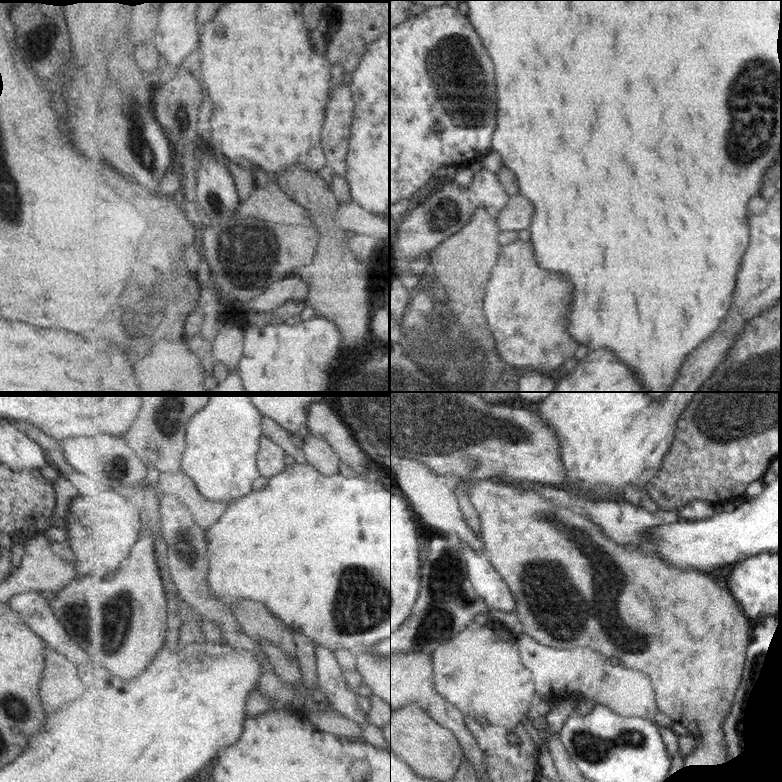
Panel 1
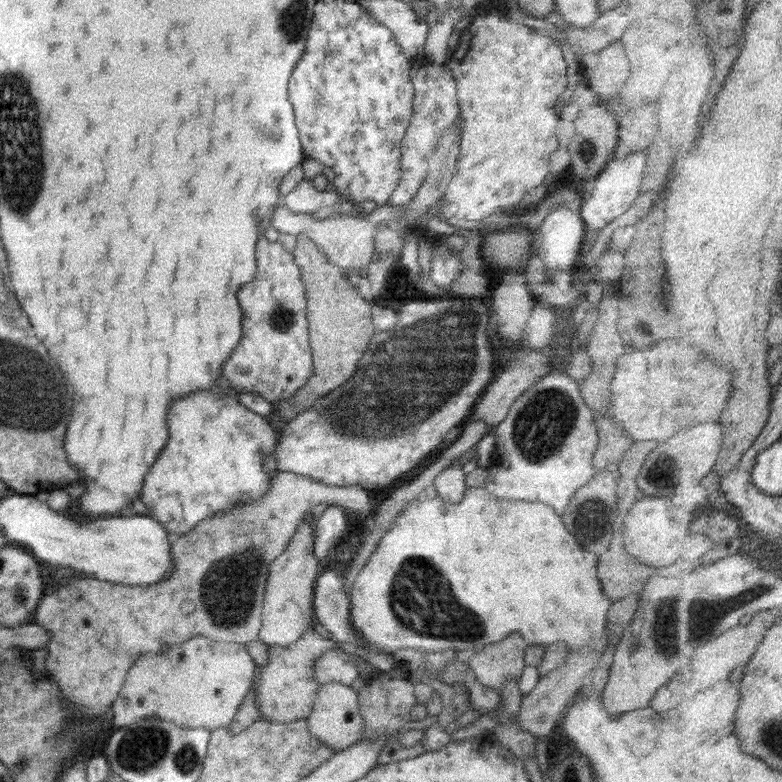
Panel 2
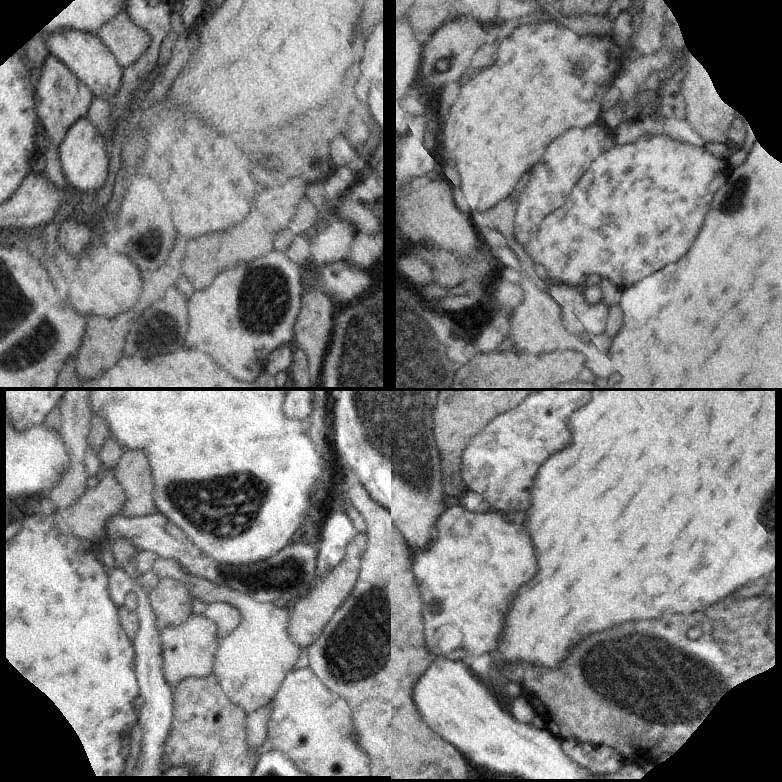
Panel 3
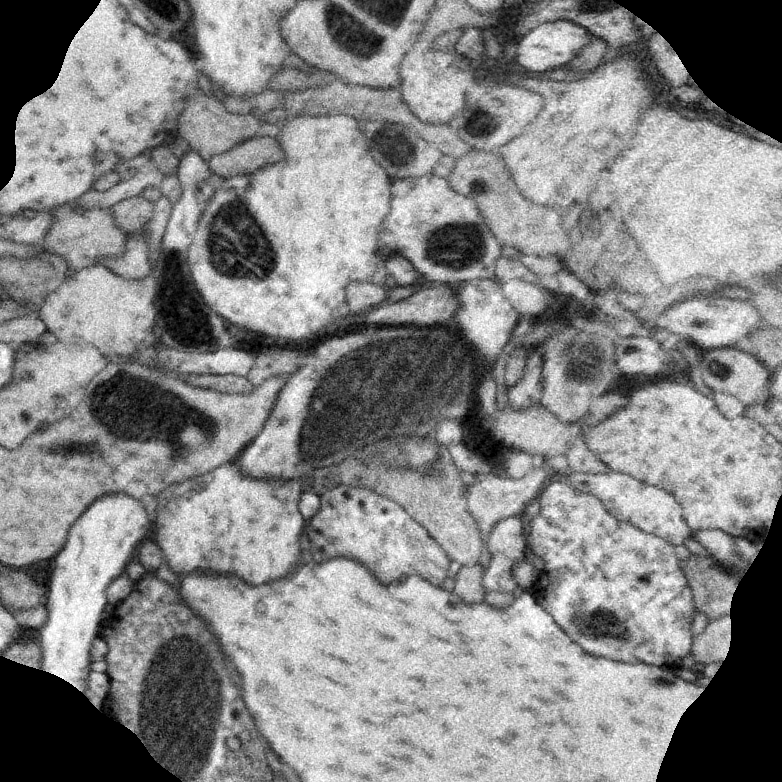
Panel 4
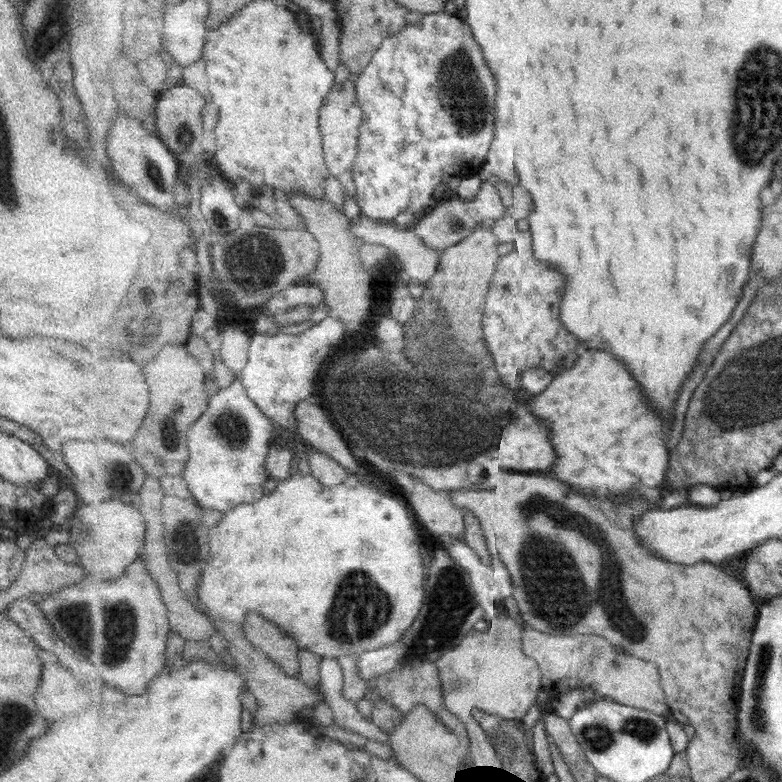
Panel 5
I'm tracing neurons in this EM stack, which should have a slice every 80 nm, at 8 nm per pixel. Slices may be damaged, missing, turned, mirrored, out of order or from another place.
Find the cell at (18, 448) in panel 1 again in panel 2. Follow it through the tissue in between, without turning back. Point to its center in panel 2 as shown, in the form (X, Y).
(778, 470)

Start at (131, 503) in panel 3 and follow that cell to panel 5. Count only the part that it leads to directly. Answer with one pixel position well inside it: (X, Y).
(268, 637)

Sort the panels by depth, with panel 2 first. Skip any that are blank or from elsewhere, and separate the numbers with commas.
2, 3, 4, 5, 1

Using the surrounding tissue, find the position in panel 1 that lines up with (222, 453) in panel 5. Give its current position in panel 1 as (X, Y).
(221, 448)

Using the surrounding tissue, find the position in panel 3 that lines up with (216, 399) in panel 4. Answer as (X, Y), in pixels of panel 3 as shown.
(369, 564)

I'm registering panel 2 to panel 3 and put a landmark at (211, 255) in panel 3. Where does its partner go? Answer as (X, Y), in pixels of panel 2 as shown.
(612, 431)

